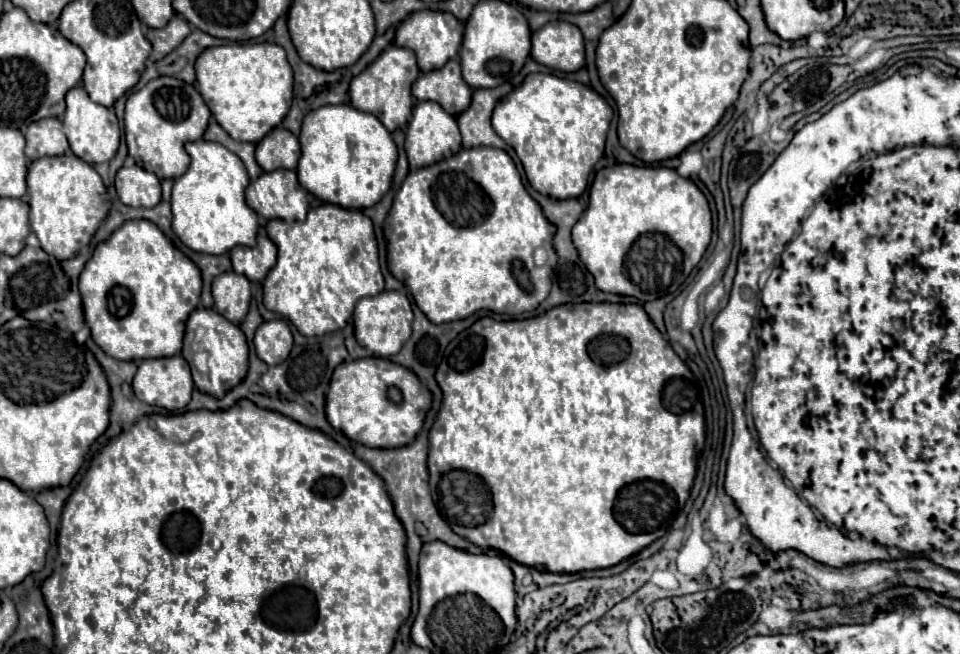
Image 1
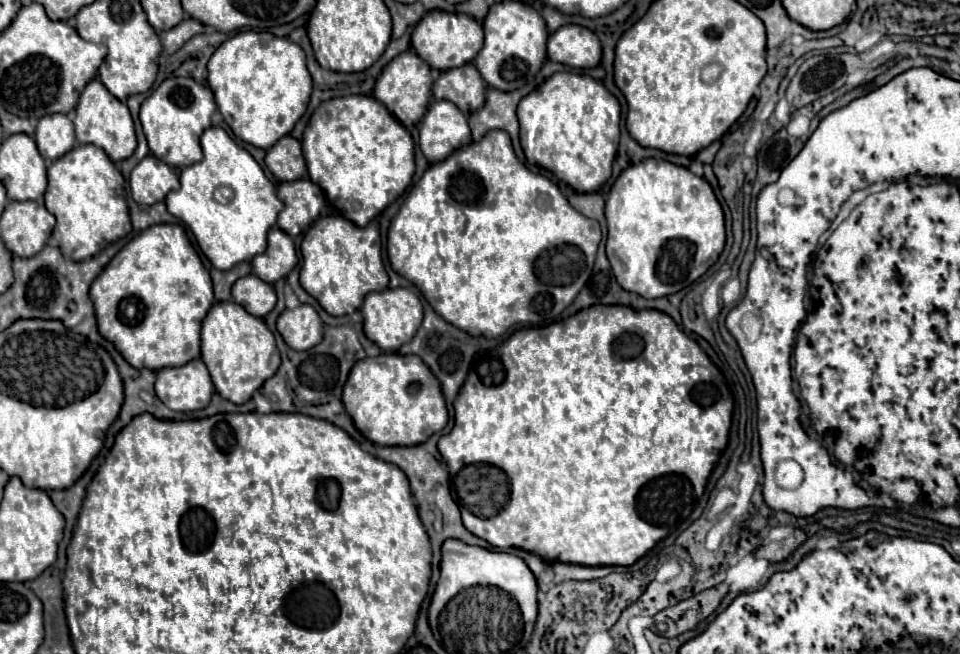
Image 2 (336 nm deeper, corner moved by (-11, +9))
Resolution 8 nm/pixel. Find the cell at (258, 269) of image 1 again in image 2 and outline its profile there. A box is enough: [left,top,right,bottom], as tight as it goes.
[251,227,297,283]

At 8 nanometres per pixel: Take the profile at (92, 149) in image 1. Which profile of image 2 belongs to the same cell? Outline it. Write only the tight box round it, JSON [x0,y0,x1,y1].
[73,79,137,161]

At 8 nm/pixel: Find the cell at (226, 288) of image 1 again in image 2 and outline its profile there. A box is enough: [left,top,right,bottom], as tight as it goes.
[233,273,277,317]

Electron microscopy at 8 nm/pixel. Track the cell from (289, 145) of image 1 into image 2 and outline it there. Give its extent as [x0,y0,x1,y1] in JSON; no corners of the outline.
[265,135,307,181]

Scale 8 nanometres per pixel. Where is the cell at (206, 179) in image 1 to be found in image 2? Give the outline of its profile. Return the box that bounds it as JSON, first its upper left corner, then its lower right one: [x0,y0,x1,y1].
[165,127,283,271]

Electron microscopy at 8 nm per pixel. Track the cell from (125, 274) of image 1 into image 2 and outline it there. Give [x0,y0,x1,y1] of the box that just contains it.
[91,225,215,371]

